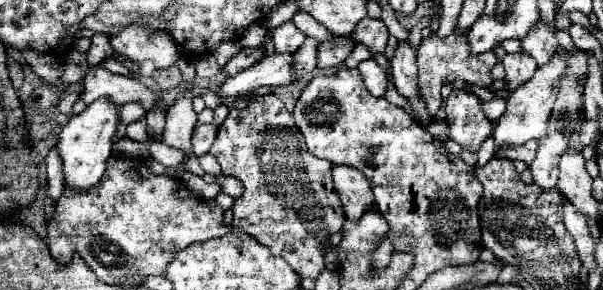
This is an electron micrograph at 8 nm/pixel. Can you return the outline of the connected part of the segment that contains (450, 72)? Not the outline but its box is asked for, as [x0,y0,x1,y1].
[417,31,497,117]

